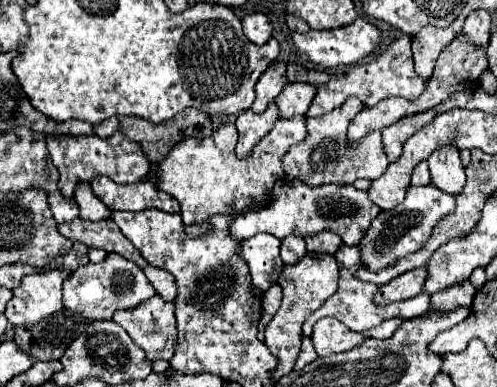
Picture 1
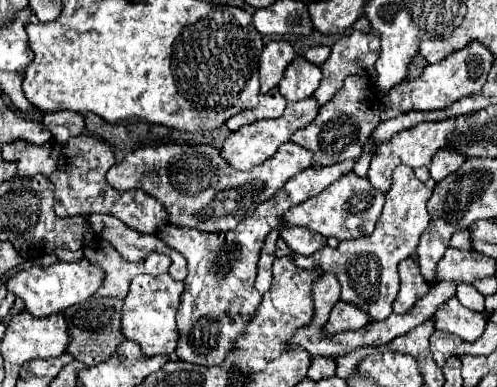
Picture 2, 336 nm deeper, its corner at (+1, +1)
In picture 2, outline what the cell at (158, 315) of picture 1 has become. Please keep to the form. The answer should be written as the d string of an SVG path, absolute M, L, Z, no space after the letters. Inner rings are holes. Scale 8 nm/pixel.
M136 276L130 284L130 292L122 306L122 334L128 340L140 344L146 356L170 354L176 348L176 312L180 304L180 294L184 290L182 282L170 280L170 276Z

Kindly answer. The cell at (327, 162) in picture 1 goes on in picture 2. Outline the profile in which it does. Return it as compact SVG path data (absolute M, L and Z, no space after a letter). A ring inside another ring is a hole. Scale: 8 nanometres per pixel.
M348 76L344 86L334 94L334 100L324 104L314 118L314 122L292 136L292 142L300 144L302 148L314 154L316 166L330 166L348 158L356 158L362 152L364 142L368 140L370 132L378 126L380 116L372 106L372 90L360 76Z

